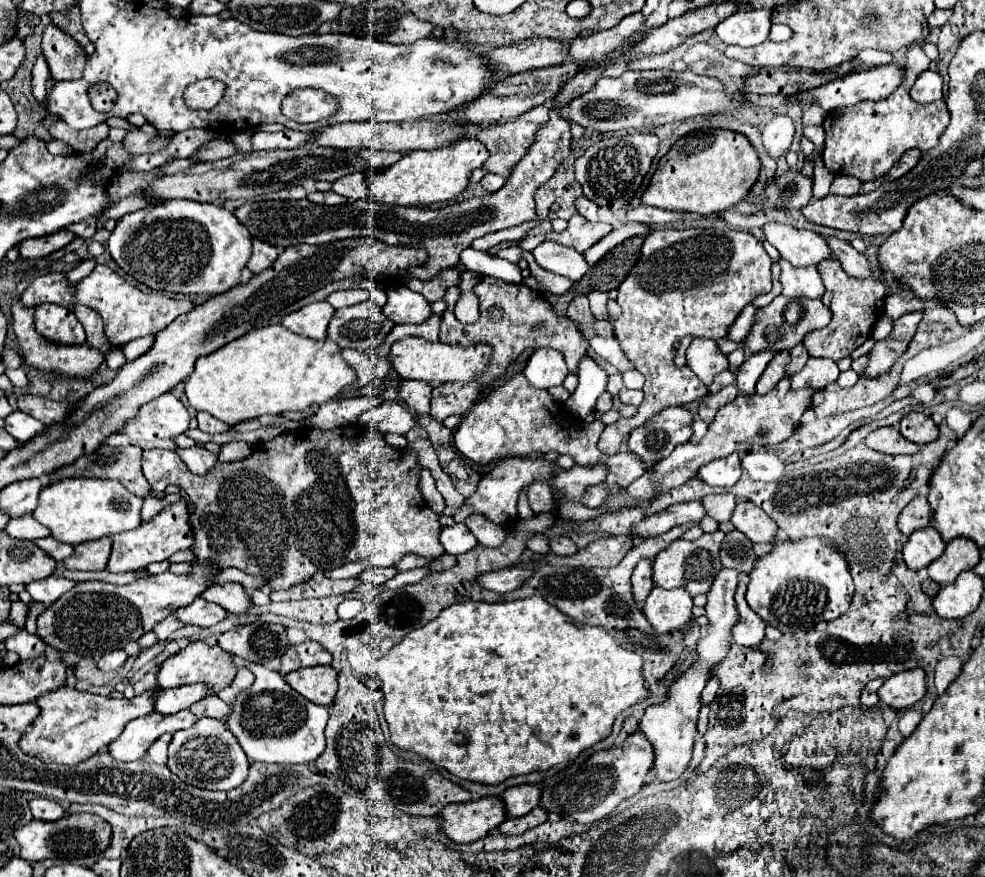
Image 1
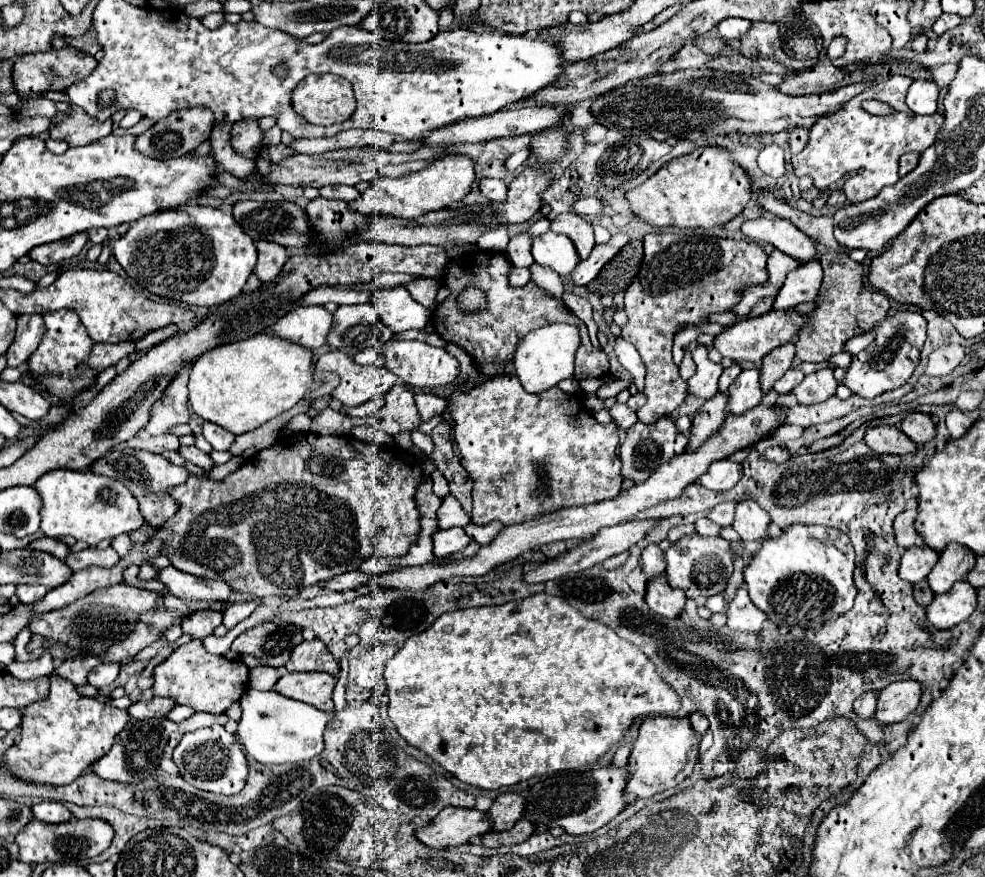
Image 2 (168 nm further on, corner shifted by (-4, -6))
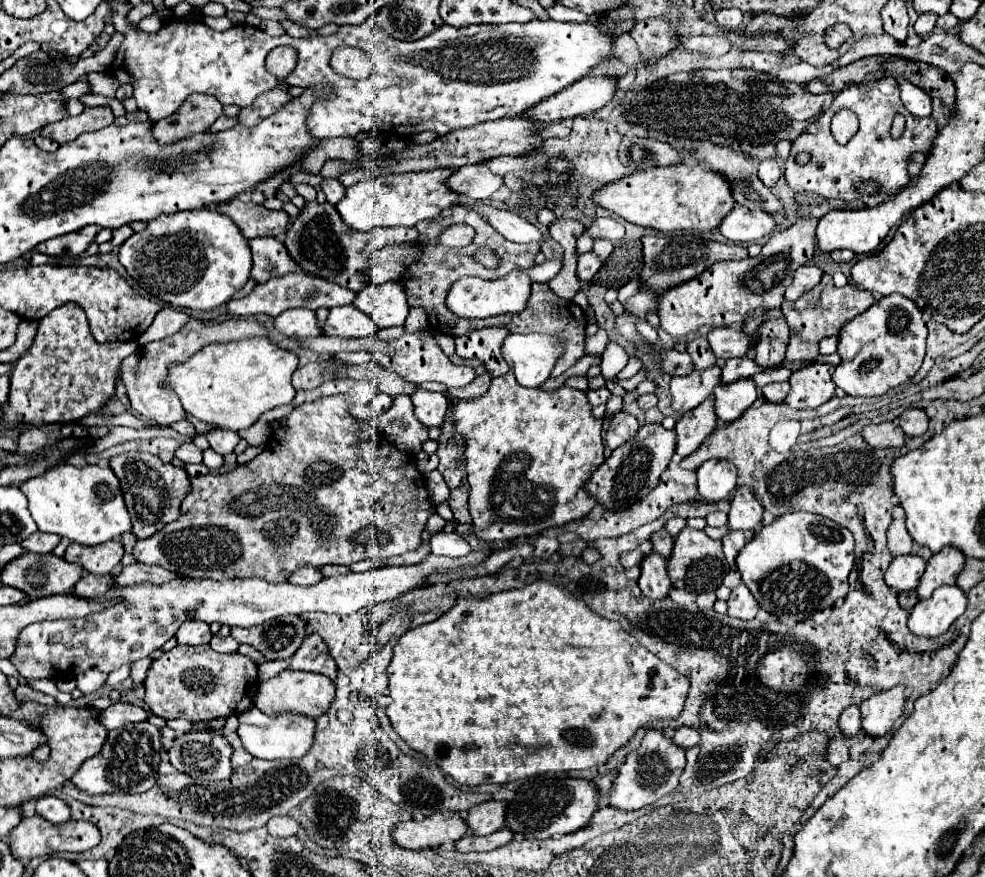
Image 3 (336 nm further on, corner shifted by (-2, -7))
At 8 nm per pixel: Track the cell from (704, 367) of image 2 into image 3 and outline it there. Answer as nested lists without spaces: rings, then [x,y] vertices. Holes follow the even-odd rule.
[[[718,365],[706,371],[692,371],[688,375],[672,375],[670,393],[674,411],[690,411],[706,401],[720,383],[722,369]]]

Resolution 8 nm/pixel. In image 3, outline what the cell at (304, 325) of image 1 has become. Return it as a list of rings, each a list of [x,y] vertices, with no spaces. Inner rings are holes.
[[[288,309],[274,319],[274,325],[286,337],[316,337],[316,335],[320,335],[316,315],[308,309]]]

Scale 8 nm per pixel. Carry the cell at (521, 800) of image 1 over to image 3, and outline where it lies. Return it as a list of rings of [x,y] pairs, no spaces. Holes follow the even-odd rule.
[[[484,801],[468,811],[468,829],[474,835],[488,835],[504,825],[504,807],[500,801]]]

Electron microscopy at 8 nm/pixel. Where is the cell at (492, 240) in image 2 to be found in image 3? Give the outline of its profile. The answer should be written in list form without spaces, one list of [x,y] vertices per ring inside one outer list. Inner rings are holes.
[[[480,163],[480,165],[468,165],[456,169],[444,181],[444,185],[458,195],[466,195],[472,201],[484,201],[504,185],[504,179],[494,175],[486,167],[486,163]]]

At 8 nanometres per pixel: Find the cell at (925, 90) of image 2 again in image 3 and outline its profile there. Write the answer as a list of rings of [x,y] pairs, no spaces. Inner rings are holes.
[[[900,81],[900,99],[914,117],[928,117],[932,113],[932,101],[928,93],[920,91],[908,81]]]

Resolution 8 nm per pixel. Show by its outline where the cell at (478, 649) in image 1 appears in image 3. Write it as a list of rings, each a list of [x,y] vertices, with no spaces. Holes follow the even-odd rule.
[[[534,581],[522,589],[492,593],[486,599],[458,601],[436,621],[406,631],[394,647],[394,657],[388,667],[388,679],[392,703],[386,707],[386,715],[390,717],[394,731],[414,751],[424,753],[438,767],[442,767],[456,783],[462,785],[510,783],[548,771],[574,771],[604,765],[620,747],[630,743],[630,739],[640,727],[658,719],[676,719],[682,713],[690,689],[690,681],[684,675],[680,675],[674,667],[660,661],[654,653],[642,647],[634,635],[620,627],[620,623],[596,615],[584,601],[572,597],[570,591],[546,581]]]

